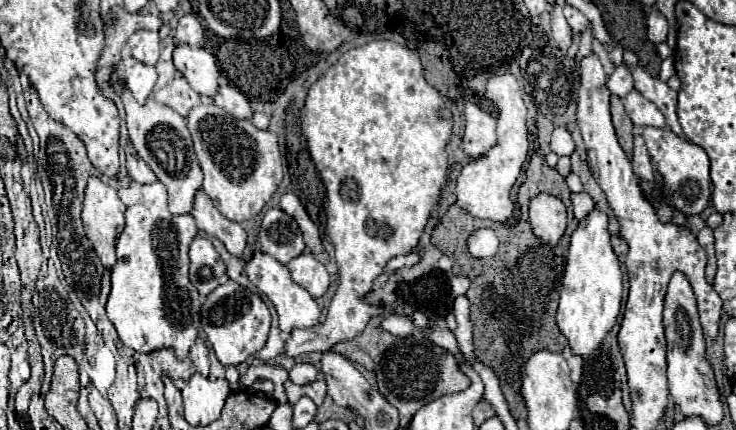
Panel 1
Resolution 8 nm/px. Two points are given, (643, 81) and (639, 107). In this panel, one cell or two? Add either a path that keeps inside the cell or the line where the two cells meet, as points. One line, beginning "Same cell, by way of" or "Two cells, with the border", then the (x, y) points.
Two cells, with the border (634, 89), (661, 110), (665, 115), (666, 125)

